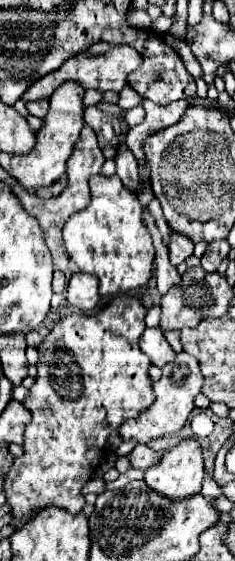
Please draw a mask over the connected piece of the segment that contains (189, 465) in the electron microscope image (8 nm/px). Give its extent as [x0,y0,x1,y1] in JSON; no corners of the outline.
[146,442,204,500]

